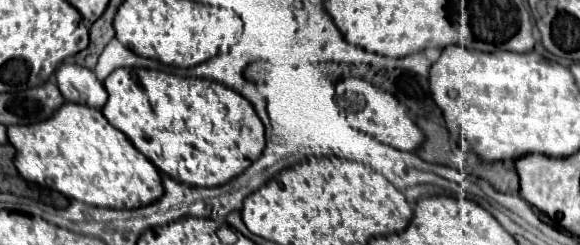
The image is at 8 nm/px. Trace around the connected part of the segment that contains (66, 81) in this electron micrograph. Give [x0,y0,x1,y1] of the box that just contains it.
[55,62,107,108]

